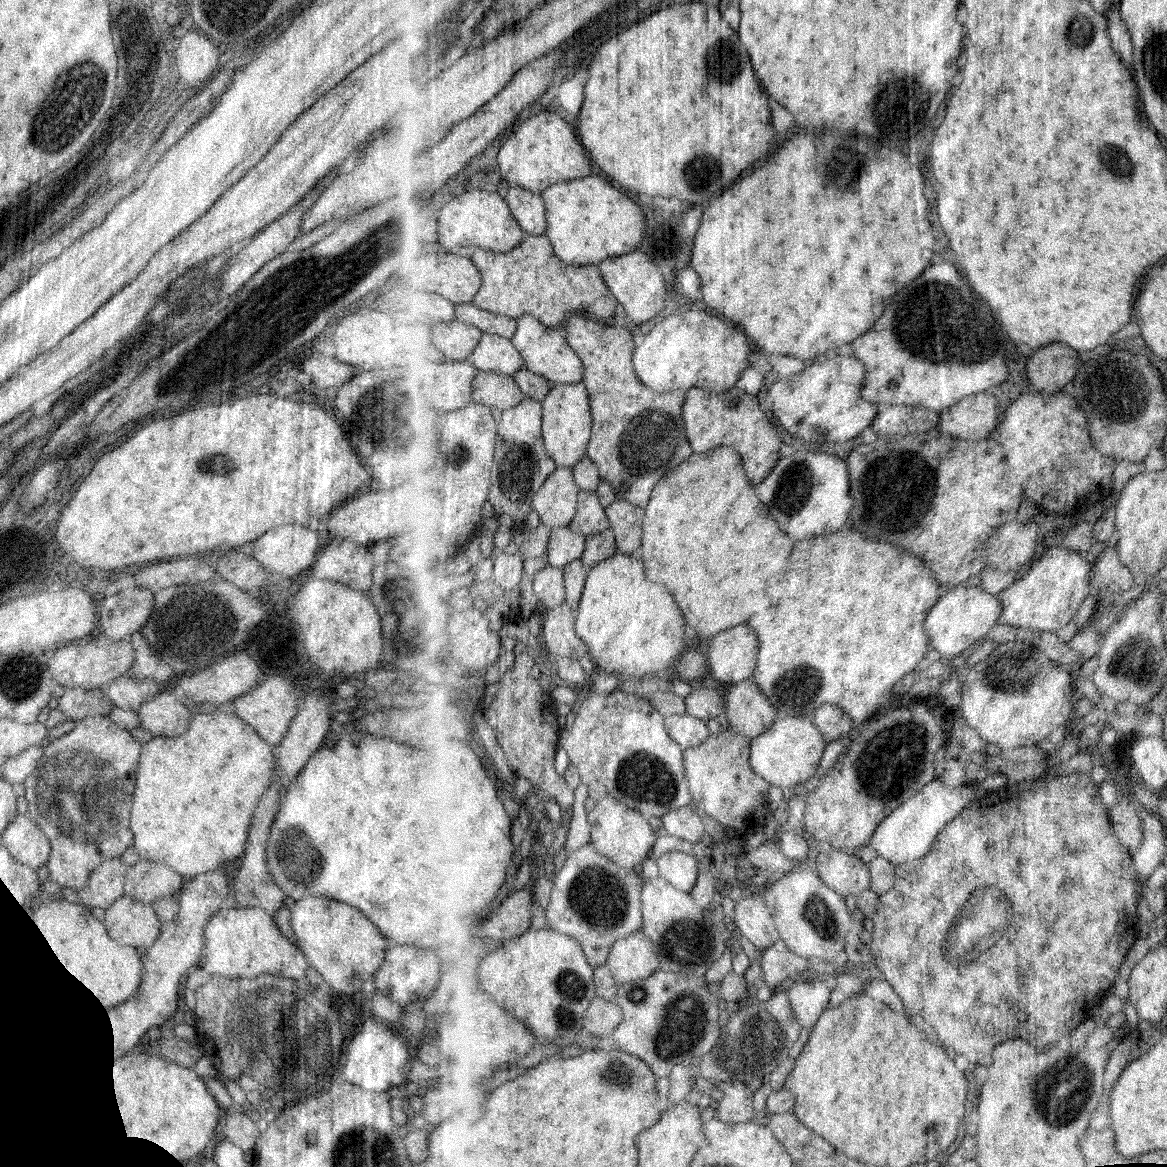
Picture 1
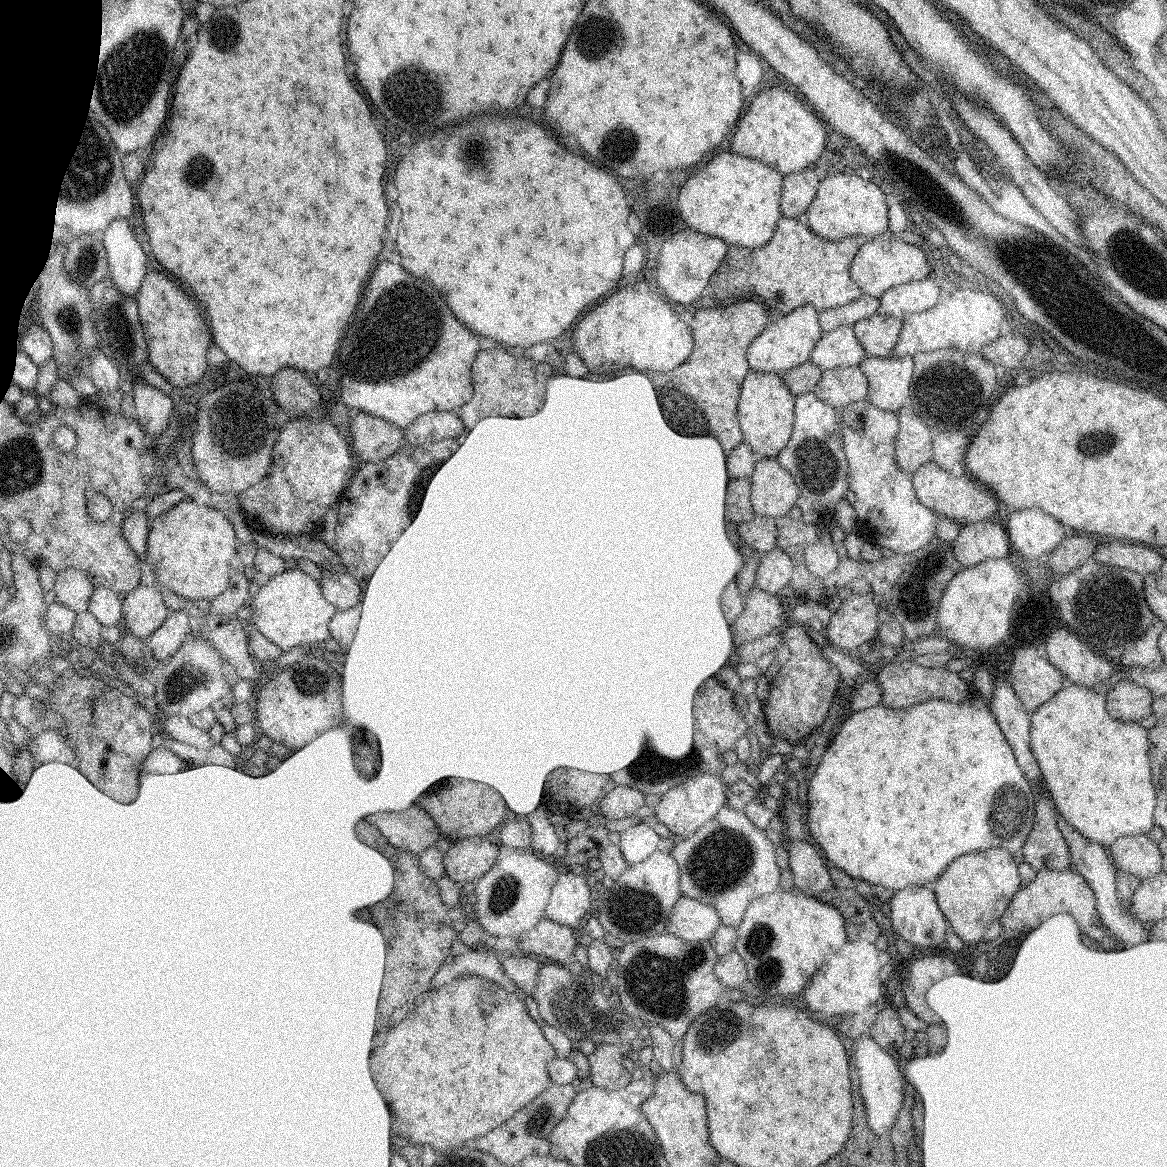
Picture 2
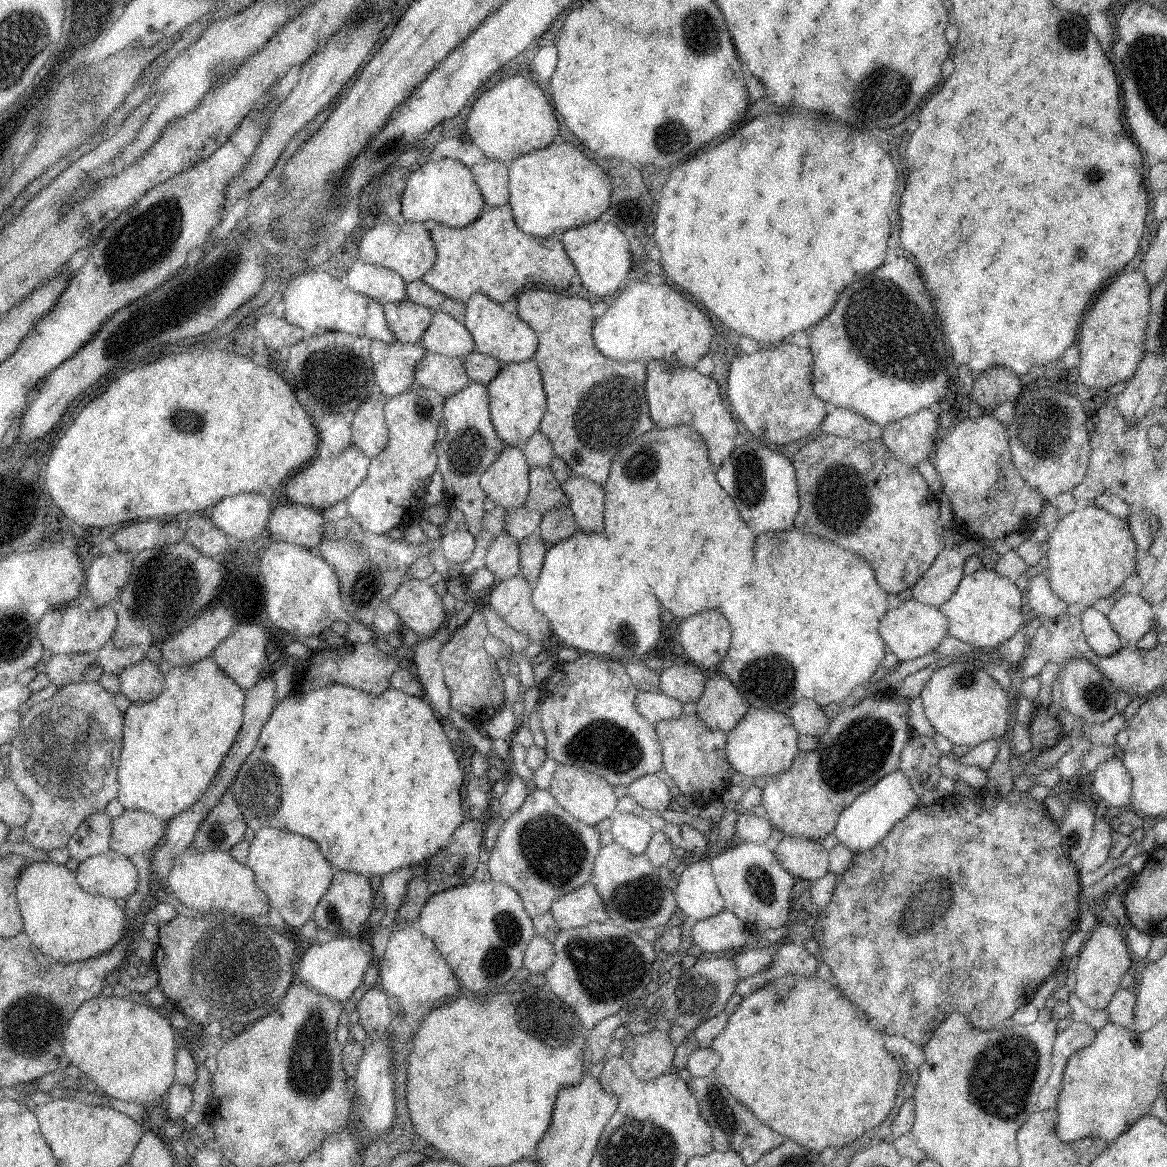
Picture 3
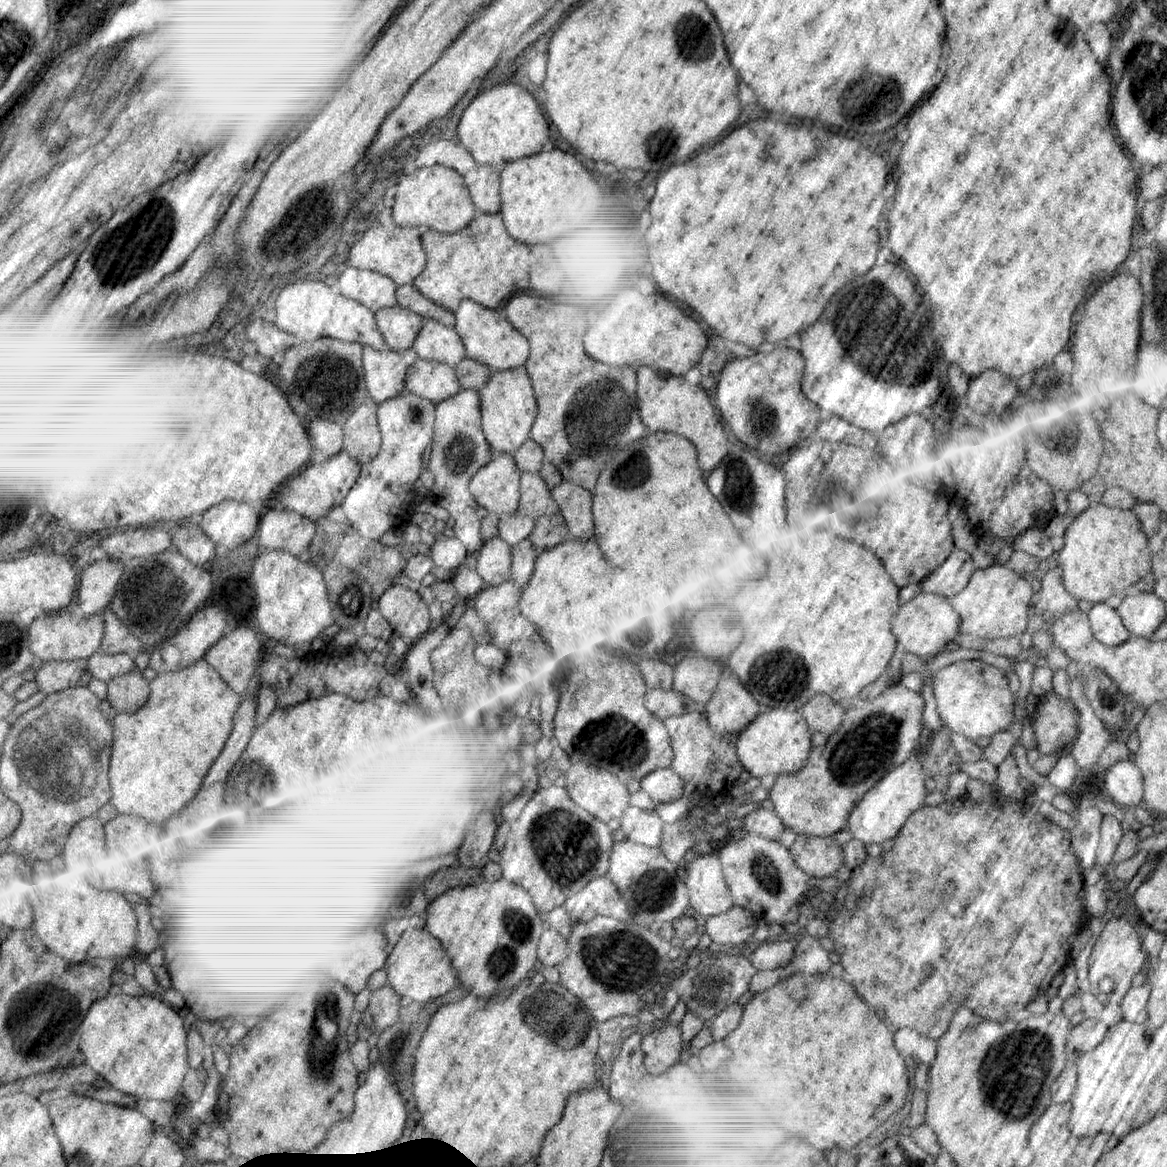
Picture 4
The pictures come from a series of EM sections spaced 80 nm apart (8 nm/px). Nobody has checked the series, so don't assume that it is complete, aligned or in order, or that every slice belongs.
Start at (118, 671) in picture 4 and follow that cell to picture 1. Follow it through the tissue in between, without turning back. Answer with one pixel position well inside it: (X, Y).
(127, 694)

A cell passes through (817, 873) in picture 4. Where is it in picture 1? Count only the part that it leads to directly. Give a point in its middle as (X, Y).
(846, 874)

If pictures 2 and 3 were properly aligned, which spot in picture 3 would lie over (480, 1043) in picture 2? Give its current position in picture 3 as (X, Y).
(783, 1038)

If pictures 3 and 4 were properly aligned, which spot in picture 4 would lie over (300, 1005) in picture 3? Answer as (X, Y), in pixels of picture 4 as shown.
(310, 1000)

